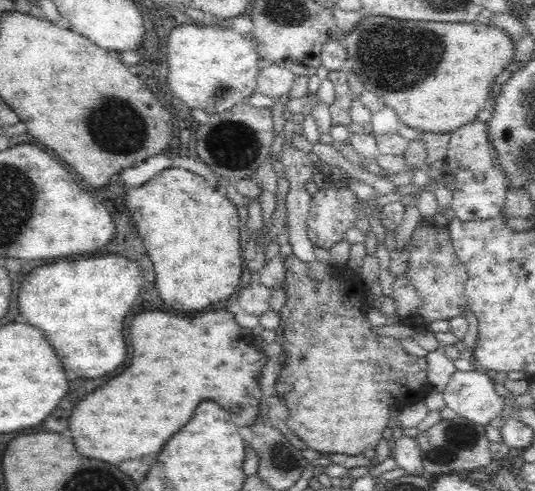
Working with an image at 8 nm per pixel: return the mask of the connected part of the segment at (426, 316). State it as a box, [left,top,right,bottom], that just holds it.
[405,220,468,331]

